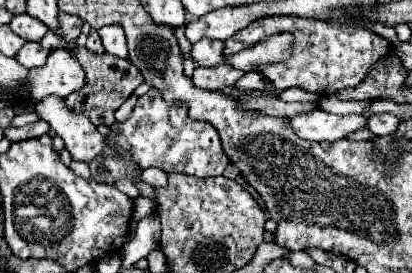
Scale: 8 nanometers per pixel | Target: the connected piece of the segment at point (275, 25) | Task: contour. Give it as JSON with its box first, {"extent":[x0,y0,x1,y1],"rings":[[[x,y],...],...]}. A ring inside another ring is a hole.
{"extent":[227,16,391,94],"rings":[[[271,16],[251,22],[247,28],[233,34],[227,44],[227,54],[235,54],[239,50],[245,50],[253,46],[255,42],[261,42],[263,38],[279,32],[293,32],[295,34],[295,54],[279,66],[271,66],[271,70],[263,70],[263,76],[275,84],[275,88],[285,90],[291,86],[299,86],[307,92],[317,94],[335,94],[341,88],[357,86],[367,70],[371,68],[371,62],[375,58],[381,58],[389,52],[391,42],[375,34],[373,30],[365,26],[351,26],[351,24],[329,24],[329,22],[311,22],[307,18],[291,18],[291,16]]]}

